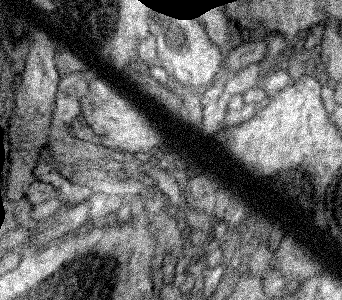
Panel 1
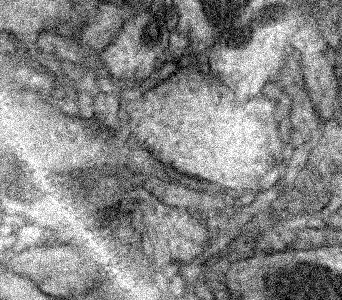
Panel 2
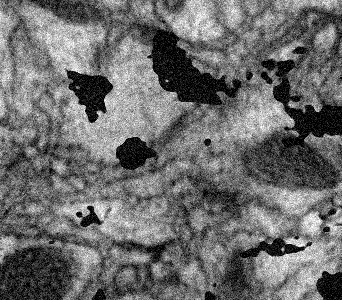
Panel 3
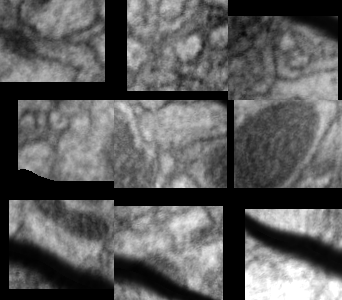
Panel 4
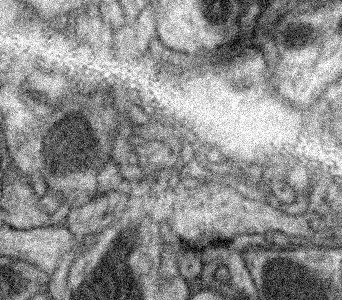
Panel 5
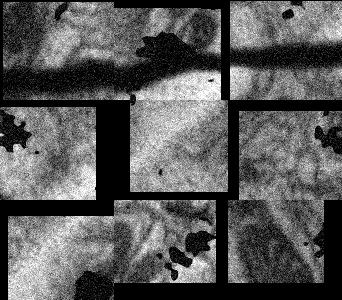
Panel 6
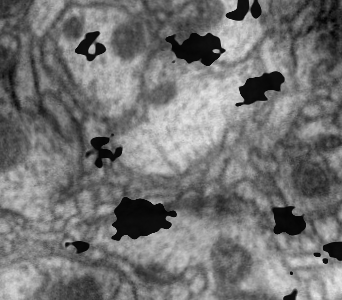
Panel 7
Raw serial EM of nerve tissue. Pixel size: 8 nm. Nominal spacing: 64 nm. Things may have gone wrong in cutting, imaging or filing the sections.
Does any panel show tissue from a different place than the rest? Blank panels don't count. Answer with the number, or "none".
none

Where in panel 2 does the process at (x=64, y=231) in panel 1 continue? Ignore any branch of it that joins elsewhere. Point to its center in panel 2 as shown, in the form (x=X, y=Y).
(x=311, y=236)

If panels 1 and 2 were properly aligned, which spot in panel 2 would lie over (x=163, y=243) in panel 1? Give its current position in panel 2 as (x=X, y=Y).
(x=229, y=275)

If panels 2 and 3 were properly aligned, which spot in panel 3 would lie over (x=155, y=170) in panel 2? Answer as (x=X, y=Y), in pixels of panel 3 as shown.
(x=168, y=154)

